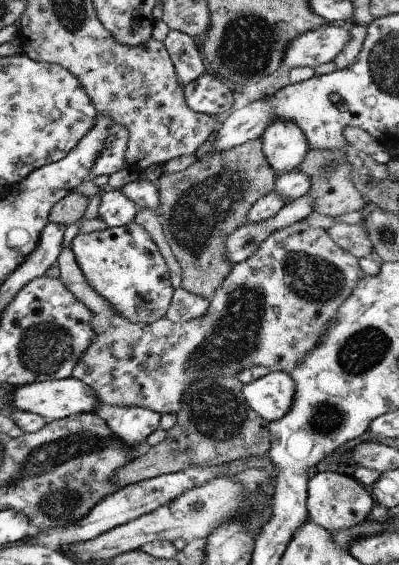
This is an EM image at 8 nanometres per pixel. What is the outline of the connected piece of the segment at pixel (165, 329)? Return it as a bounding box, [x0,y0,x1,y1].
[55,219,365,415]

